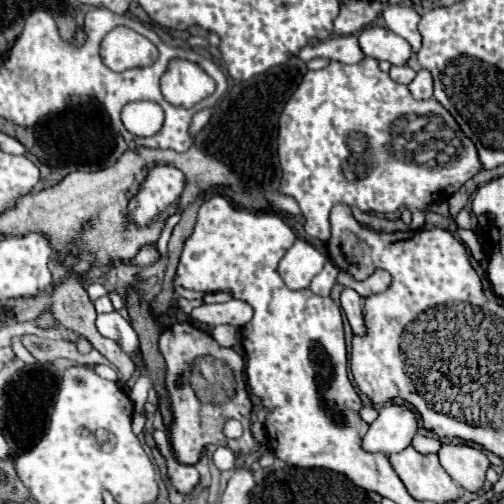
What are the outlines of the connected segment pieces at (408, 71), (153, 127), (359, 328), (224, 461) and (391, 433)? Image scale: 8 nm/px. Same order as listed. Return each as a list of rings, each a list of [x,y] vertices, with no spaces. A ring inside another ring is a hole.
[[[392,67],[390,69],[390,77],[396,83],[404,83],[410,85],[410,81],[416,77],[416,71],[412,67]]]
[[[134,101],[122,109],[124,127],[136,137],[150,137],[160,131],[164,123],[164,111],[152,101]]]
[[[344,287],[340,293],[340,305],[352,325],[352,331],[356,335],[364,335],[364,317],[362,317],[362,297],[354,291]]]
[[[218,447],[212,455],[212,461],[220,471],[226,471],[228,469],[228,447]]]
[[[386,403],[380,407],[376,421],[370,425],[362,439],[362,449],[368,453],[400,453],[416,435],[418,423],[410,409],[404,405]]]

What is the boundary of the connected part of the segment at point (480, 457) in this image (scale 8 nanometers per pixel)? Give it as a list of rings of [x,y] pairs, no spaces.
[[[442,445],[438,451],[444,471],[466,491],[480,493],[490,467],[486,455],[472,445]]]

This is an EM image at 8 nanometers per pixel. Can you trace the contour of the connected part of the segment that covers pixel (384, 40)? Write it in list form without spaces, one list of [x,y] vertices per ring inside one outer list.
[[[376,25],[364,29],[358,35],[358,41],[368,57],[374,57],[378,61],[388,61],[390,65],[406,65],[414,55],[412,45],[404,37]]]

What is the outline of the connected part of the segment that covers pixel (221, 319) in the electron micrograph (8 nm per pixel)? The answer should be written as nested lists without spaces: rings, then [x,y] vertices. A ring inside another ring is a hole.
[[[230,299],[228,303],[214,303],[214,305],[202,303],[190,315],[192,319],[206,323],[210,327],[216,325],[244,327],[252,319],[252,307],[242,299]]]

